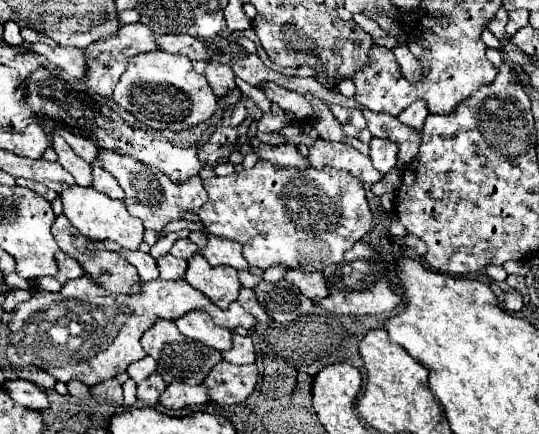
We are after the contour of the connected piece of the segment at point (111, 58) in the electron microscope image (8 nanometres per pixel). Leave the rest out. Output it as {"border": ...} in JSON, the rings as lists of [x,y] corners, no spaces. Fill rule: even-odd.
{"border":[[[136,23],[136,25],[122,25],[118,27],[118,33],[114,37],[108,37],[108,39],[100,39],[92,45],[88,45],[84,49],[84,55],[86,55],[86,75],[84,75],[84,83],[98,95],[102,97],[110,97],[120,75],[126,71],[126,65],[128,65],[128,59],[132,55],[138,55],[138,53],[146,53],[146,51],[154,51],[158,49],[156,43],[154,43],[154,33],[148,25],[144,23]]]}

